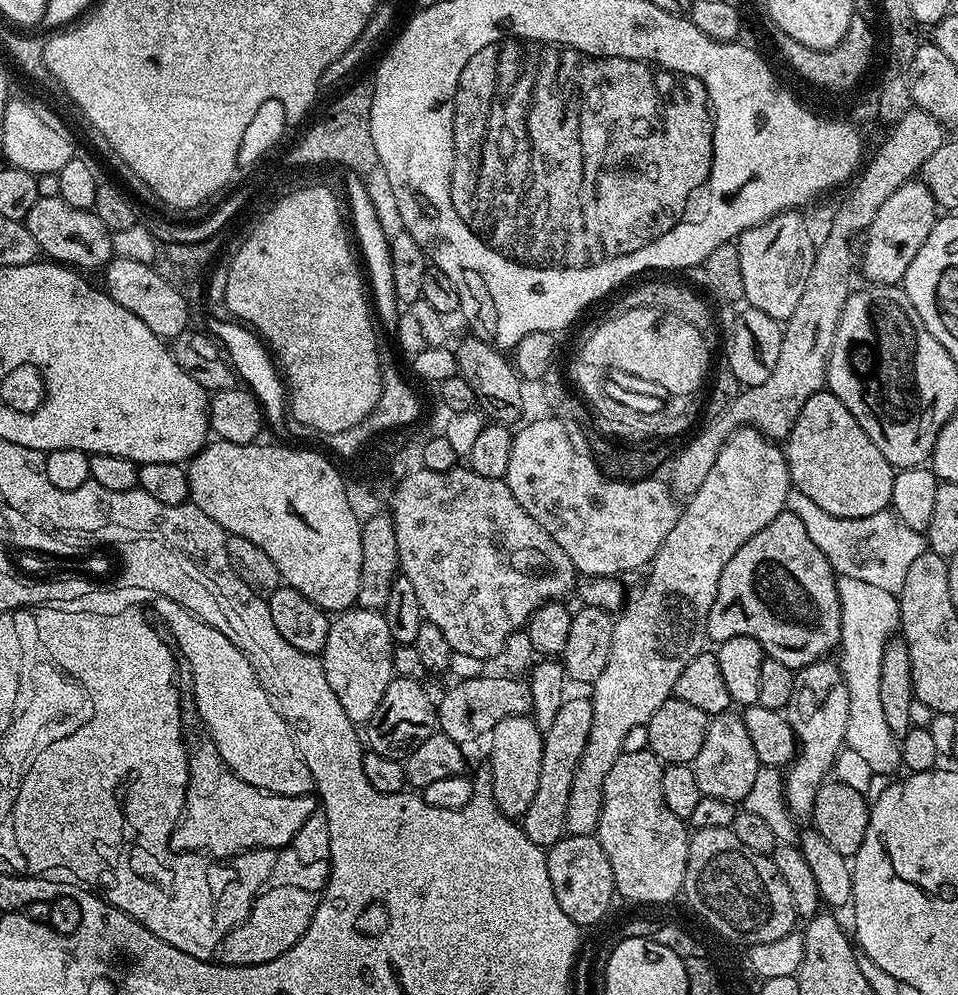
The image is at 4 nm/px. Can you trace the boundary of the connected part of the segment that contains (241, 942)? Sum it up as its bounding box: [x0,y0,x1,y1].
[219,888,314,965]

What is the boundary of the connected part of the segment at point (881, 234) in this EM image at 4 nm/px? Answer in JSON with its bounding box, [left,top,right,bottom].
[862,178,938,285]

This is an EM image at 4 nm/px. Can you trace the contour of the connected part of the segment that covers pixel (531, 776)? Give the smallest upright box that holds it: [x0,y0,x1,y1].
[488,715,544,822]

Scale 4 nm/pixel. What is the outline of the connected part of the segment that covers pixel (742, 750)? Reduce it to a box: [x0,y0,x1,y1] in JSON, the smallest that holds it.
[691,710,762,802]

